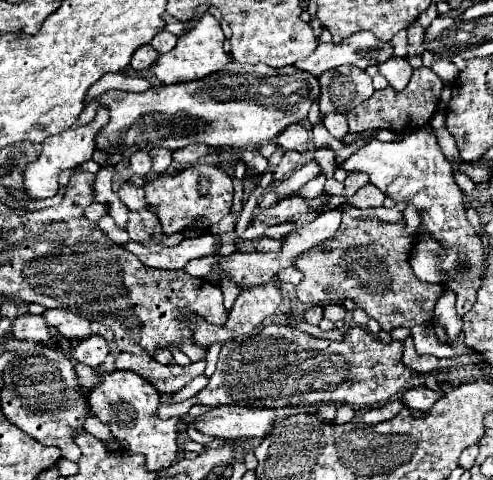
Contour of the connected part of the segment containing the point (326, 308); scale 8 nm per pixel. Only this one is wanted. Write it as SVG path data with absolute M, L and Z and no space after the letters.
M327 303L323 305L323 317L329 321L337 321L337 319L345 319L345 309L337 303Z

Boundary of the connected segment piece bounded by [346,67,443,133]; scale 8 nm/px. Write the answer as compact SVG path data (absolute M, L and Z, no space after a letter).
M419 67L413 71L413 77L403 91L395 91L391 87L385 87L383 91L375 91L367 101L363 101L351 113L347 113L346 119L350 133L365 131L365 129L389 129L395 133L417 131L431 121L433 111L437 107L437 101L441 97L441 89L443 89L443 81L431 69Z

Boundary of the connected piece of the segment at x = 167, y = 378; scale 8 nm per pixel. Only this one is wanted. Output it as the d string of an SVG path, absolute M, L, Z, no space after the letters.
M117 353L115 359L115 369L125 369L125 371L133 371L137 375L141 375L143 379L147 379L159 393L177 393L179 389L183 389L191 379L195 379L197 375L201 375L205 371L205 359L191 363L187 367L177 365L177 363L169 363L163 365L155 359L151 359L151 355L133 355L133 353Z

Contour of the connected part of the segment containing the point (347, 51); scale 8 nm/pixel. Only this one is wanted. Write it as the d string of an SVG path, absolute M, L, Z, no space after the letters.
M361 31L353 33L341 43L321 43L315 53L303 61L297 61L295 67L319 77L327 69L335 69L339 65L357 65L365 69L369 65L379 65L393 57L393 43L375 39L373 33Z

